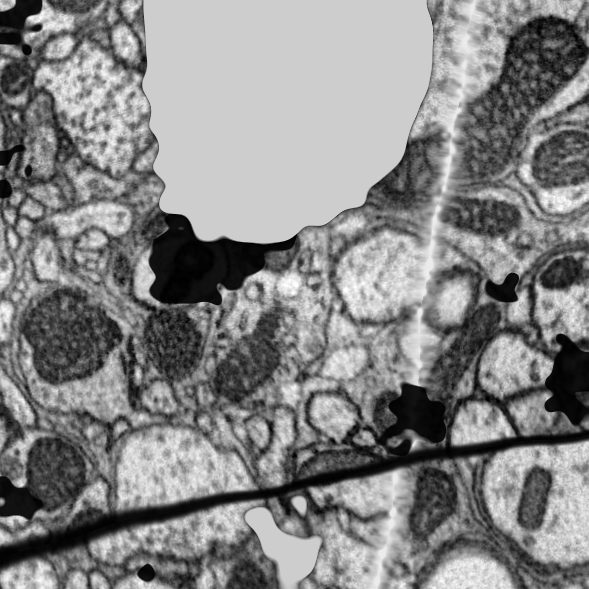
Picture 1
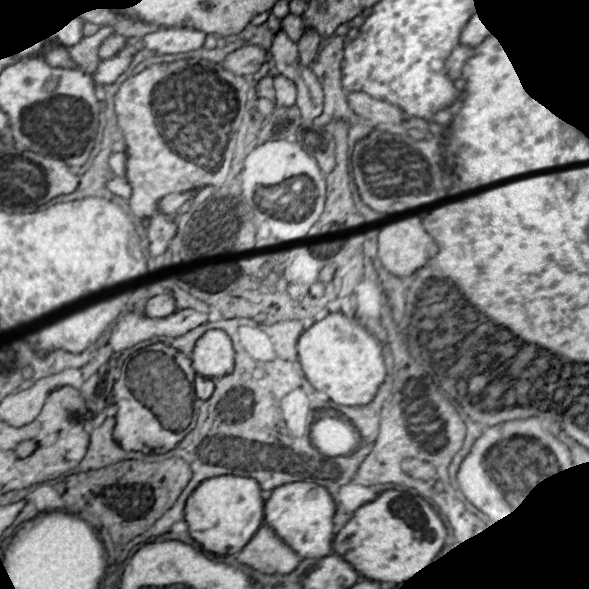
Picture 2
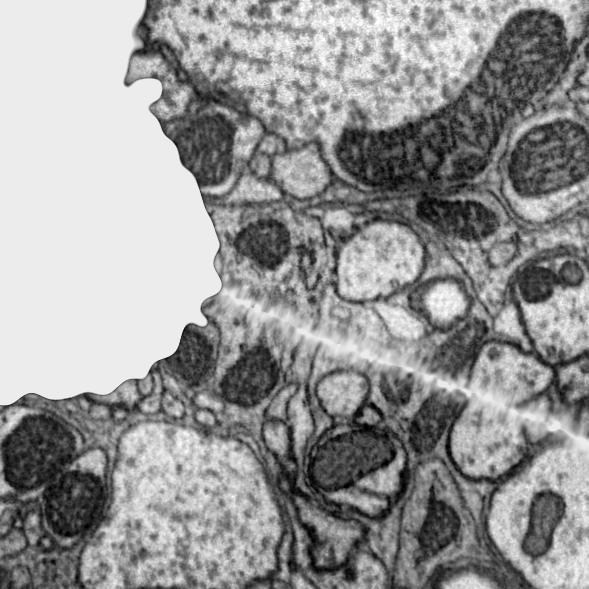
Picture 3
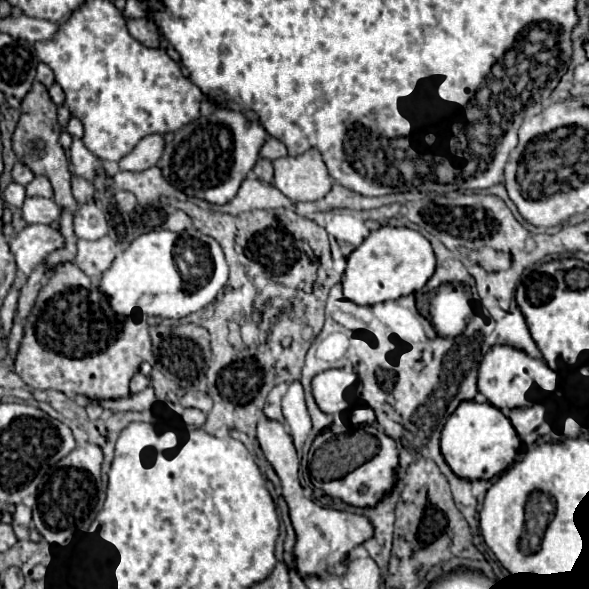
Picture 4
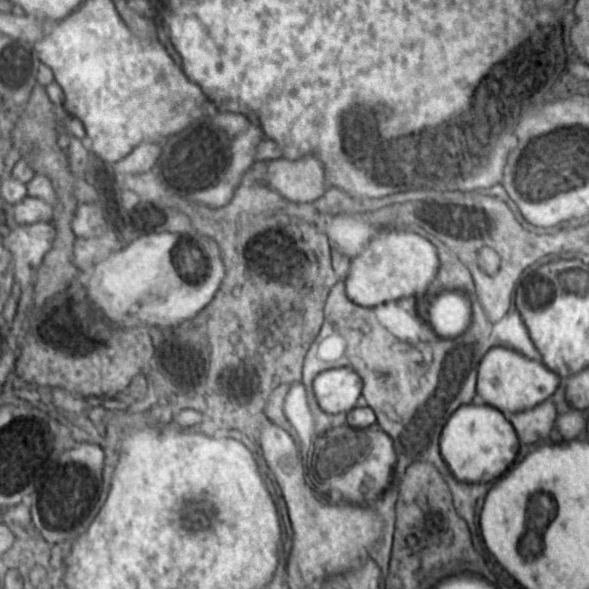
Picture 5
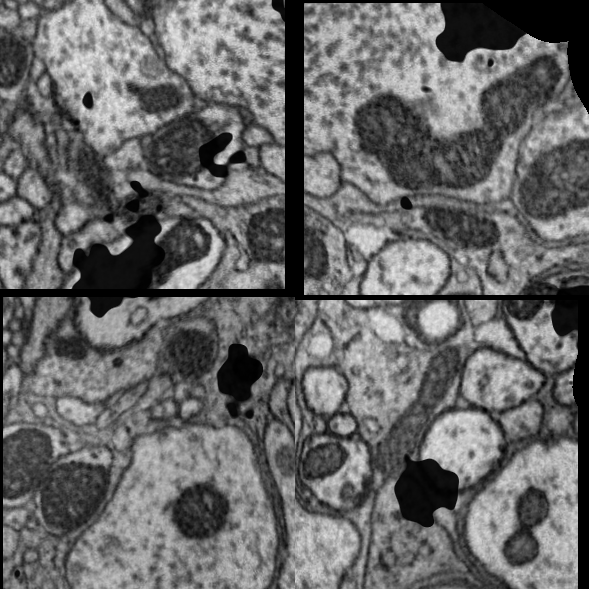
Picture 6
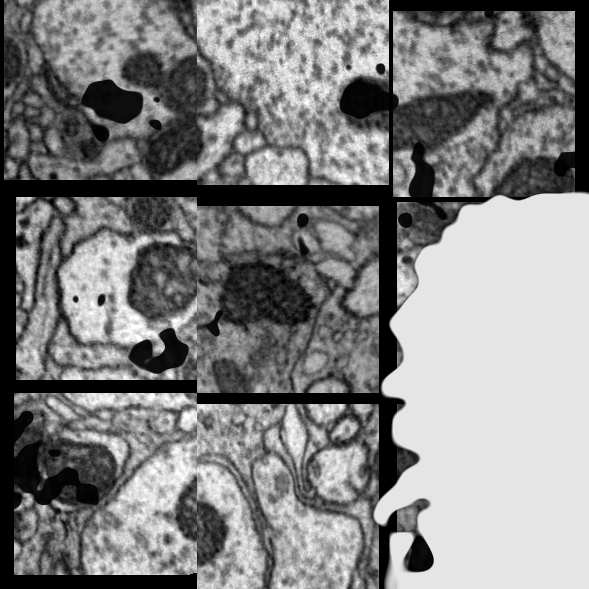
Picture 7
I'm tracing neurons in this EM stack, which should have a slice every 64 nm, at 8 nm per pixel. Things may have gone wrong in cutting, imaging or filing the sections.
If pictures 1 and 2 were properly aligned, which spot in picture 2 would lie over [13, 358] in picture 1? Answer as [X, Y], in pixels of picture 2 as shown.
[155, 57]

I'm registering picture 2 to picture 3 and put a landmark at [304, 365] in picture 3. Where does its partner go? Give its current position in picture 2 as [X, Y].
[227, 311]

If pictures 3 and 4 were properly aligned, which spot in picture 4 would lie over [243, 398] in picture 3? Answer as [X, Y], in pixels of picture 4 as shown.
[236, 395]

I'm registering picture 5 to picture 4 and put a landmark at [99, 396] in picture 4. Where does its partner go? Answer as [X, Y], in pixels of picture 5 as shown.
[99, 396]

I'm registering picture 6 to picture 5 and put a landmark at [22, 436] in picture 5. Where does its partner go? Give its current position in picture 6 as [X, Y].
[28, 444]

